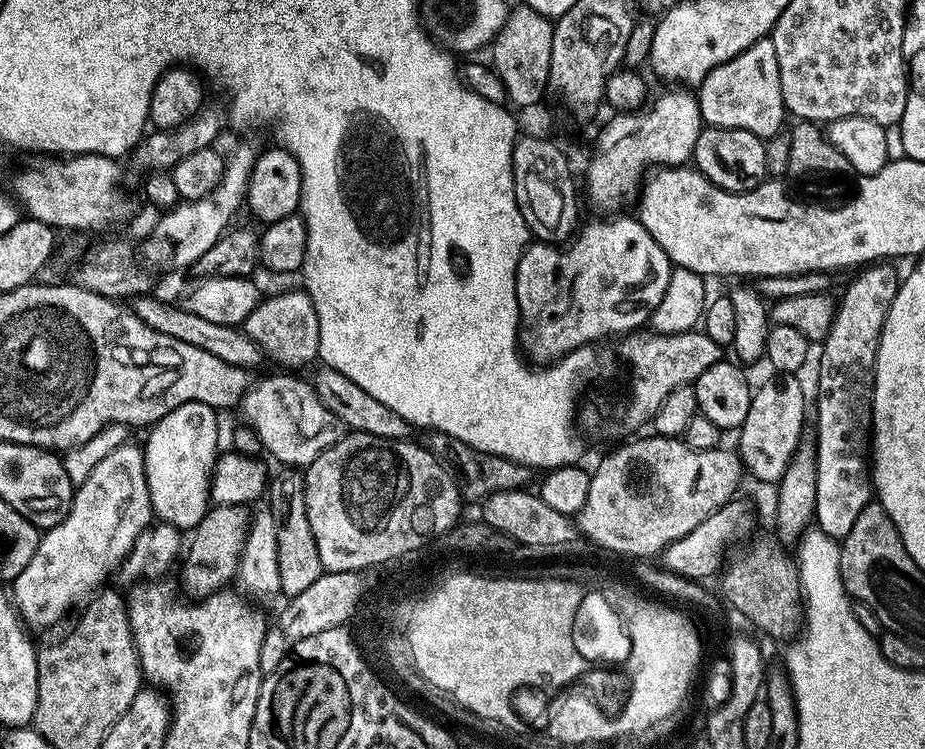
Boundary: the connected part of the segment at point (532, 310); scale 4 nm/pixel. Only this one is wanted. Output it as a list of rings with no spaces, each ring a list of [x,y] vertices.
[[[620,216],[617,220],[592,220],[563,246],[529,243],[516,267],[516,301],[520,307],[518,343],[533,365],[547,366],[571,357],[575,348],[591,345],[603,336],[623,337],[645,327],[652,311],[660,305],[670,286],[673,263],[650,238],[639,219]]]

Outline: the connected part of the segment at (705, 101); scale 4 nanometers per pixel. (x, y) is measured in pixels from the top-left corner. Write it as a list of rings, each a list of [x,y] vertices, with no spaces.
[[[765,38],[754,42],[738,58],[730,58],[722,66],[710,70],[698,89],[700,114],[705,125],[713,128],[741,128],[761,138],[769,138],[785,127],[786,109],[782,98],[782,82],[778,74],[778,54],[774,54],[774,42]]]

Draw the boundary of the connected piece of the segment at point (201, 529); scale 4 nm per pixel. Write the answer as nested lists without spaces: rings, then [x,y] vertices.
[[[212,506],[198,522],[191,533],[192,541],[187,541],[186,551],[182,556],[184,569],[180,572],[179,587],[193,592],[193,597],[211,596],[213,592],[221,591],[228,579],[235,577],[240,565],[240,552],[244,548],[244,538],[248,535],[250,523],[249,509],[244,506]]]

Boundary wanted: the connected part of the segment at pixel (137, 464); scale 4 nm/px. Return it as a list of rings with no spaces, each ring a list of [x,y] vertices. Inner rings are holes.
[[[132,443],[118,446],[90,470],[90,478],[75,489],[64,521],[41,535],[30,566],[11,585],[16,611],[29,629],[48,628],[75,604],[83,605],[103,585],[100,583],[119,569],[136,540],[153,523],[144,450],[139,443]]]

